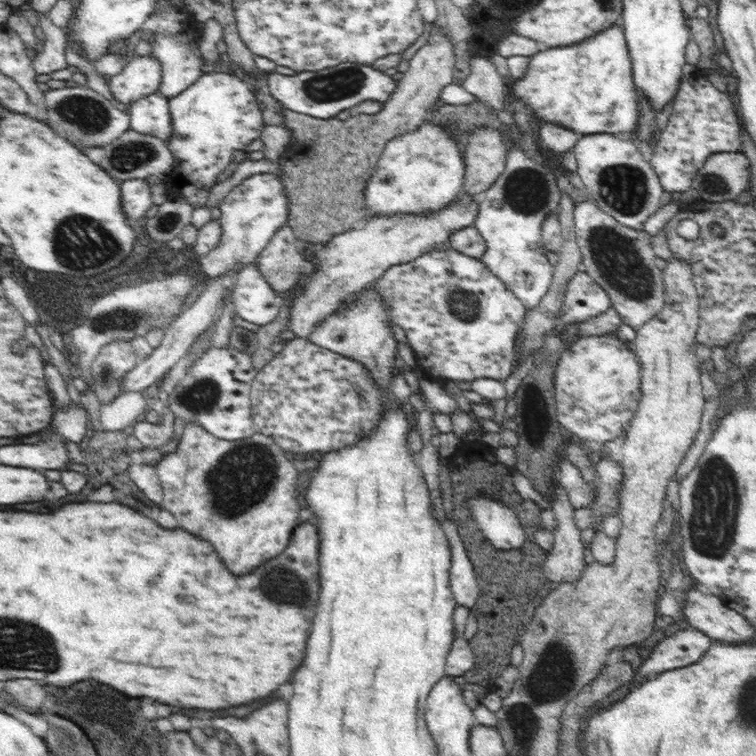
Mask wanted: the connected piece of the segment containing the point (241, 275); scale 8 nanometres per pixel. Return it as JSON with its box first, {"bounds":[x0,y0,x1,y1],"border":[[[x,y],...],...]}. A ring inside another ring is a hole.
{"bounds":[231,262,280,326],"border":[[[258,262],[238,273],[232,297],[231,307],[248,322],[262,326],[278,316],[280,297],[258,271]]]}

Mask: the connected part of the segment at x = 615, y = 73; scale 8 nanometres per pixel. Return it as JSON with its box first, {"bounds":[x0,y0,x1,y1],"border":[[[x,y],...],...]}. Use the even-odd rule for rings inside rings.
{"bounds":[514,23,639,135],"border":[[[620,23],[592,38],[556,48],[542,48],[530,57],[522,78],[515,80],[514,94],[527,104],[527,112],[539,122],[558,122],[581,135],[634,134],[639,117],[639,94],[632,78],[632,63]]]}

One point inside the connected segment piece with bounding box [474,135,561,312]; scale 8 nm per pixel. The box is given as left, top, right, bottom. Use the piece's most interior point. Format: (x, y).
(511, 212)

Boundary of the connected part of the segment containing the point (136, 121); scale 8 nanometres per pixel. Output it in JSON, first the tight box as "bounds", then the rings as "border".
{"bounds":[128,93,172,142],"border":[[[158,93],[131,103],[128,108],[130,129],[166,142],[172,136],[172,117],[169,99]]]}

